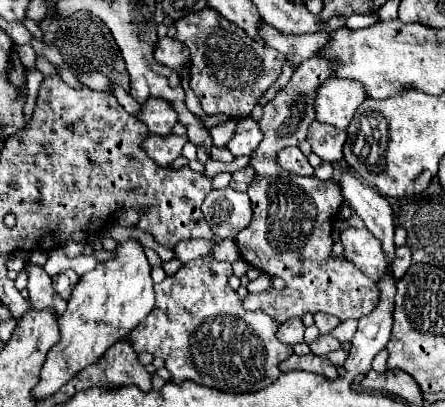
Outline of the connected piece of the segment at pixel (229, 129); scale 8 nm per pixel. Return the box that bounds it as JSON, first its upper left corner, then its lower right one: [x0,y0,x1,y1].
[209,120,237,148]

